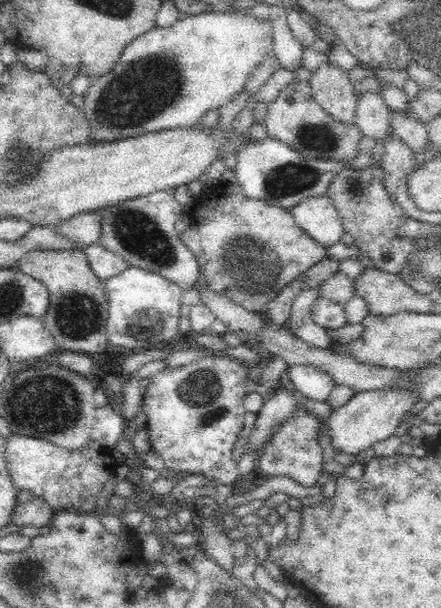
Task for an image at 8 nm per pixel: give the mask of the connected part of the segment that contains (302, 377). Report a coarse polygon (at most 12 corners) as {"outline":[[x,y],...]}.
{"outline":[[309,364],[290,365],[294,387],[326,403],[337,385],[329,374]]}

